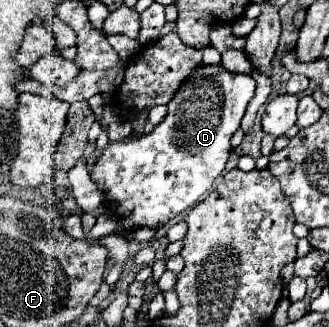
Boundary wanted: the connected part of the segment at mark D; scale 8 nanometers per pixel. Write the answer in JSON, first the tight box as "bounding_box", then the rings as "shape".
{"bounding_box":[93,66,255,228],"shape":[[[201,66],[169,102],[165,120],[141,138],[109,142],[93,168],[93,182],[107,194],[109,210],[123,222],[157,228],[185,214],[223,172],[231,152],[231,136],[255,94],[249,74],[233,74],[219,66]]]}

